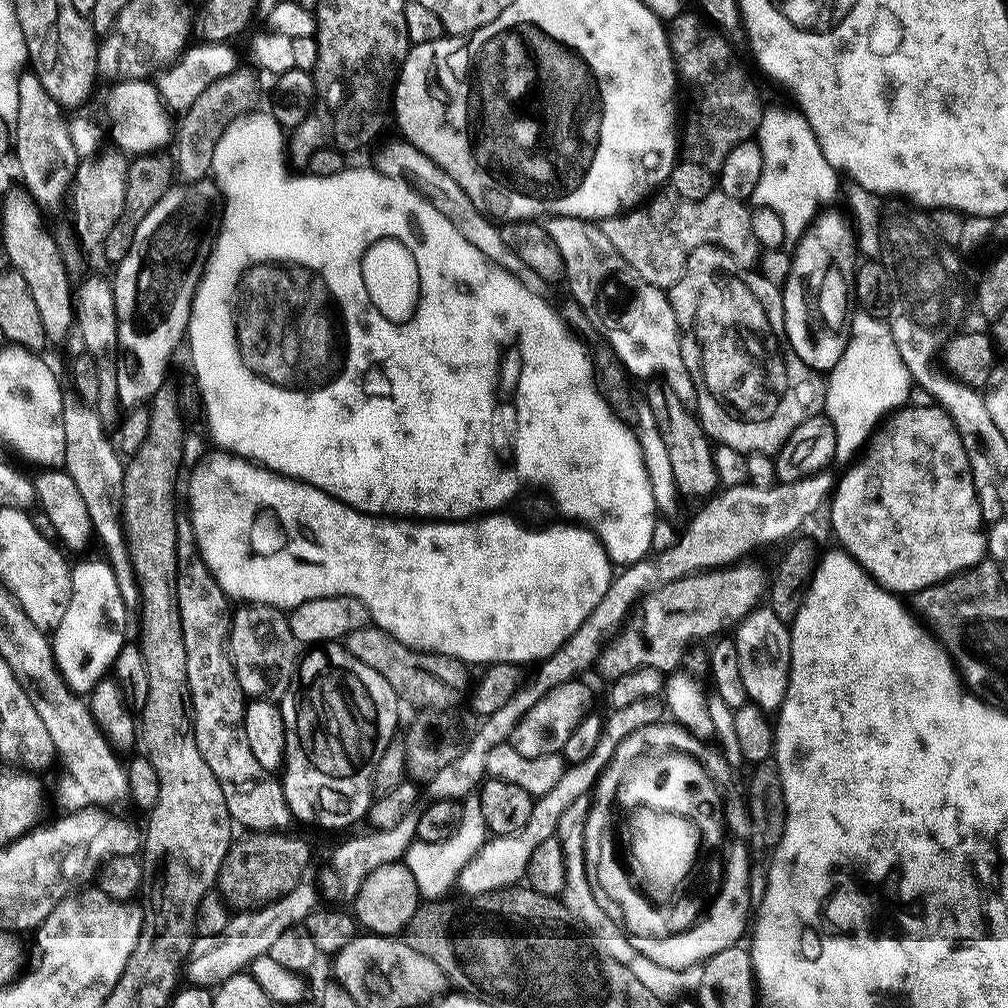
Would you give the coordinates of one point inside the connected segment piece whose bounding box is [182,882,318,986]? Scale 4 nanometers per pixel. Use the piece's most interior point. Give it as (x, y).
(249, 934)

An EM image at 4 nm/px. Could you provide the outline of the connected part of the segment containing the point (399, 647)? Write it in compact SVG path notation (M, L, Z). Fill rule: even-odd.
M375 626L354 630L349 636L344 637L342 643L348 652L366 662L370 670L378 670L378 674L382 674L382 678L390 682L397 697L405 705L413 704L413 709L452 710L455 704L460 704L463 700L465 703L469 695L470 668L463 660L456 660L452 656L439 656L436 652L427 653L408 648L402 642L398 642L398 638Z

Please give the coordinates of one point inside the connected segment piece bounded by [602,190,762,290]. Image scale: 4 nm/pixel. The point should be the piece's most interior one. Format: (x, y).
(656, 239)

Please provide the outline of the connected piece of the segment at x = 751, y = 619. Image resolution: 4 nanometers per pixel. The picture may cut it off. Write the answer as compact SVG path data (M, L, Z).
M757 606L739 621L735 632L734 643L739 667L743 671L745 668L752 675L751 703L763 708L769 714L775 713L783 704L788 689L788 671L792 653L792 633L789 625L780 620L778 614L772 612L771 607Z

